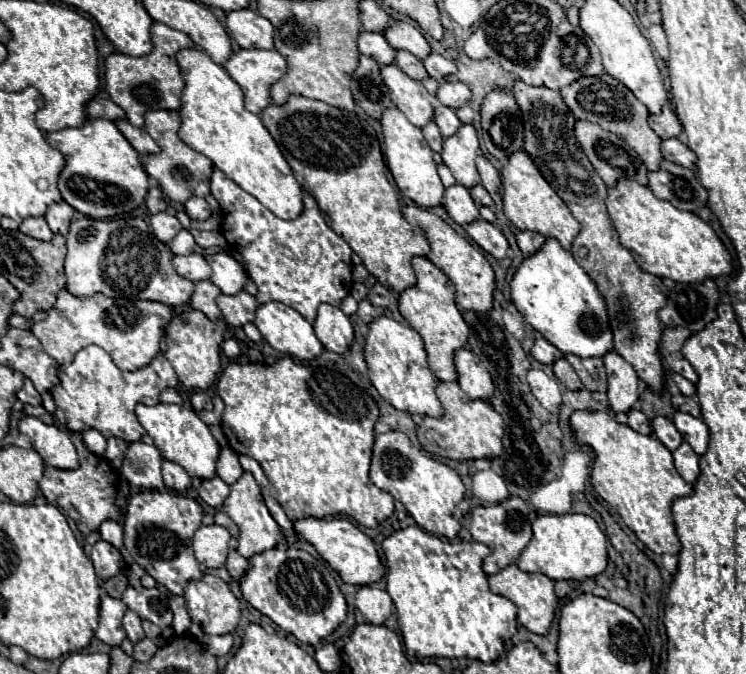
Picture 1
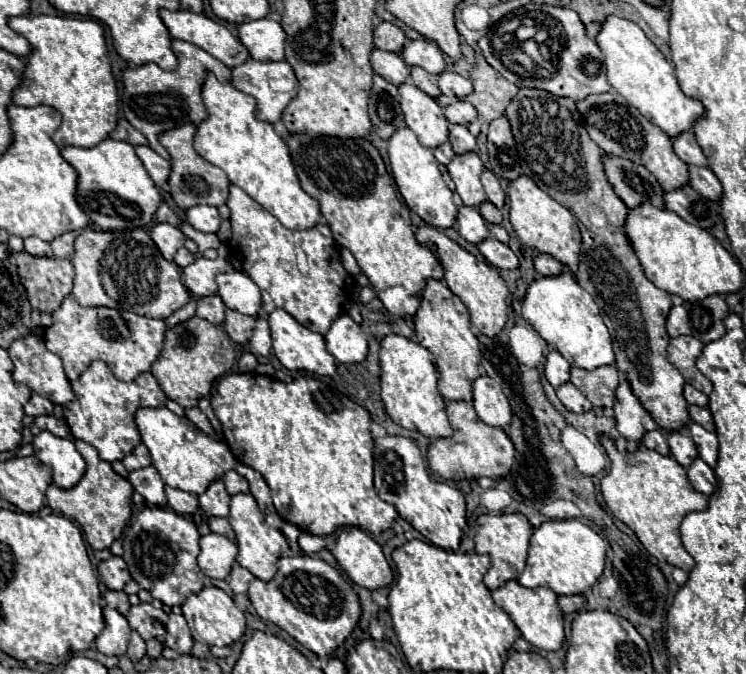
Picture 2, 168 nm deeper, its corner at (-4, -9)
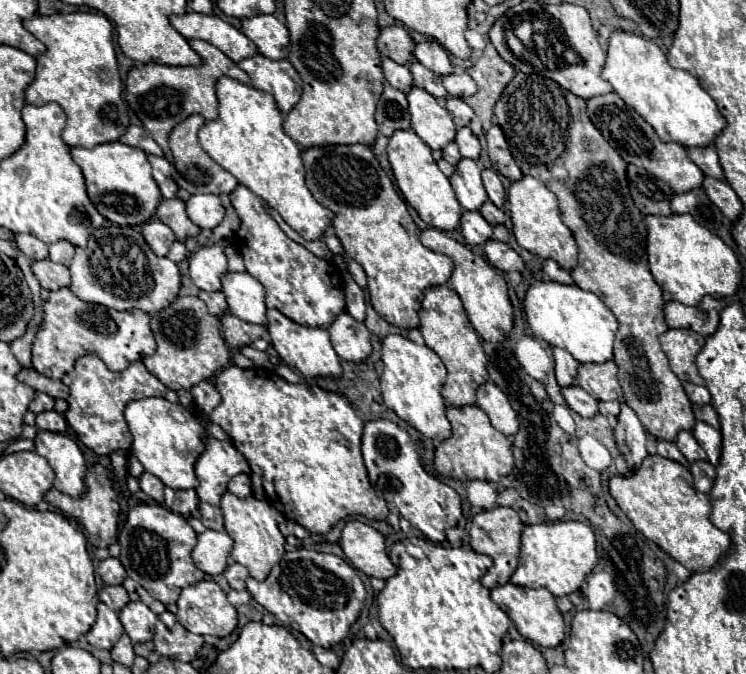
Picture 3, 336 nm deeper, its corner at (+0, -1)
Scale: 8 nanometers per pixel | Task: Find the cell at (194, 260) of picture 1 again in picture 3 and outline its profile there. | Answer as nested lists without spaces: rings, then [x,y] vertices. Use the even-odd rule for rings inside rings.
[[[218,241],[210,247],[200,247],[190,257],[190,277],[202,291],[218,291],[222,287],[220,277],[228,271],[224,247],[226,241]]]

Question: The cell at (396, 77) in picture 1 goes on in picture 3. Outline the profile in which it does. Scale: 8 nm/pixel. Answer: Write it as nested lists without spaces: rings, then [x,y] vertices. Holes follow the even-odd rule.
[[[414,87],[408,93],[412,129],[430,149],[444,149],[454,141],[456,125],[450,113],[428,91]]]

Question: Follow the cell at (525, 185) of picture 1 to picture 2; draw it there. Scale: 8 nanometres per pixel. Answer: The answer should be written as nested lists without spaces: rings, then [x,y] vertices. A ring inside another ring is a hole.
[[[520,175],[518,179],[510,181],[508,197],[510,197],[510,223],[514,225],[516,237],[524,245],[540,251],[534,257],[536,271],[540,275],[558,275],[562,271],[562,265],[566,265],[574,273],[578,269],[578,253],[582,237],[572,213],[564,205],[556,203],[548,193],[544,193],[528,175]]]

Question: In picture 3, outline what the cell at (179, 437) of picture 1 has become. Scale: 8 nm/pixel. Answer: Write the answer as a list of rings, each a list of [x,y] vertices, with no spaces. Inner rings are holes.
[[[144,397],[130,401],[124,409],[128,429],[132,433],[130,453],[142,463],[146,473],[156,475],[166,487],[172,489],[196,489],[198,479],[194,475],[194,463],[204,451],[202,425],[180,403],[170,403],[160,397]]]

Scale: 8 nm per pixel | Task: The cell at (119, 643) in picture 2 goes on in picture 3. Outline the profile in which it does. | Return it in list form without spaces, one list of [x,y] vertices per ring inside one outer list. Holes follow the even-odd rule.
[[[98,603],[98,619],[92,625],[92,629],[86,633],[86,641],[98,649],[112,649],[120,635],[124,633],[124,627],[108,605]]]

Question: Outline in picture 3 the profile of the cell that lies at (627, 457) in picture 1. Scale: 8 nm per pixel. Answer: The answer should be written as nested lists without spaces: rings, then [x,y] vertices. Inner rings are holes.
[[[648,455],[642,467],[630,477],[612,477],[610,493],[646,539],[654,541],[692,573],[712,569],[720,555],[730,547],[730,535],[710,523],[712,507],[708,495],[696,491],[690,471],[672,459]]]

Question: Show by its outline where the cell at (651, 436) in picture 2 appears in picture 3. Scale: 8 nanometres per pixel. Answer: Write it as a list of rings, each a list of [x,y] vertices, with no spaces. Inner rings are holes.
[[[656,441],[656,451],[658,451],[658,455],[662,455],[662,457],[666,457],[666,459],[672,459],[672,461],[678,461],[678,463],[682,463],[684,467],[688,467],[690,463],[686,461],[686,457],[678,451],[678,447],[676,447],[676,443],[668,443],[668,441]]]

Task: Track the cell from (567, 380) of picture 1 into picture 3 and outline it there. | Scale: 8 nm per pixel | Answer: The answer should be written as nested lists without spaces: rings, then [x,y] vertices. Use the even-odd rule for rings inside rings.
[[[572,385],[572,387],[562,389],[562,393],[564,393],[564,399],[566,399],[568,407],[572,411],[576,411],[580,417],[590,419],[598,413],[598,401],[590,393],[586,393],[582,387]]]

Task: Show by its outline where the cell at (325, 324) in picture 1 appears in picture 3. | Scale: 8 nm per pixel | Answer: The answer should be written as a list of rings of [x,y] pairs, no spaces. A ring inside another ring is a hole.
[[[342,313],[336,317],[336,321],[328,327],[330,341],[334,351],[340,355],[344,361],[364,361],[370,351],[370,331],[366,329],[364,323],[356,321],[348,313]]]

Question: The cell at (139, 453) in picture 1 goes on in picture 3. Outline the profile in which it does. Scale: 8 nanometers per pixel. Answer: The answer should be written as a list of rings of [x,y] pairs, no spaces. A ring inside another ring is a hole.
[[[144,473],[144,475],[140,477],[140,489],[142,489],[146,495],[150,495],[154,501],[158,501],[158,503],[164,501],[164,485],[162,485],[162,481],[160,481],[158,477],[154,477],[154,475],[150,475],[150,473]]]

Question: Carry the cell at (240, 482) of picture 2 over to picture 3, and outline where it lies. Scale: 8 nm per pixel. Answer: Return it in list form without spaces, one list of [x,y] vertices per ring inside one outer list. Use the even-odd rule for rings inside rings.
[[[236,475],[230,483],[228,483],[228,491],[238,495],[240,499],[246,499],[246,497],[252,497],[254,495],[254,489],[252,489],[252,481],[250,481],[250,475]]]

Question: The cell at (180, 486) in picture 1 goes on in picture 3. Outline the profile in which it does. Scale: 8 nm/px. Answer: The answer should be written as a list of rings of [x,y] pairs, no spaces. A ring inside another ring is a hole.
[[[166,487],[164,489],[164,505],[184,517],[190,517],[192,513],[196,513],[198,509],[198,495],[194,489],[186,489],[186,491],[176,491]]]

